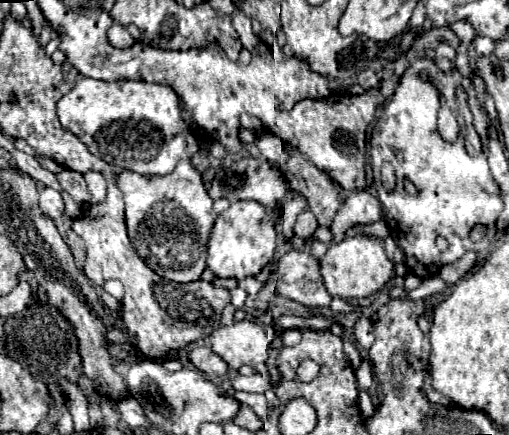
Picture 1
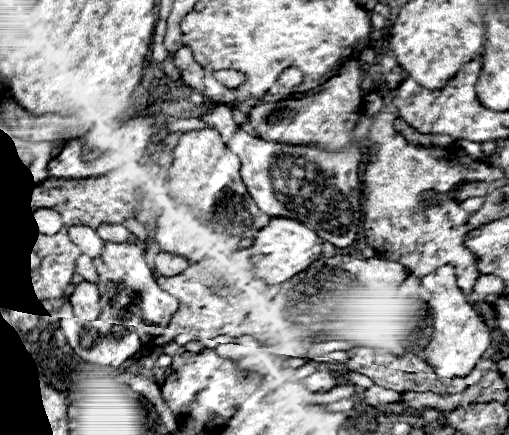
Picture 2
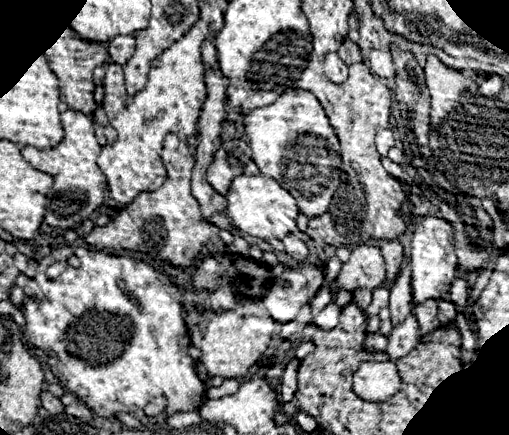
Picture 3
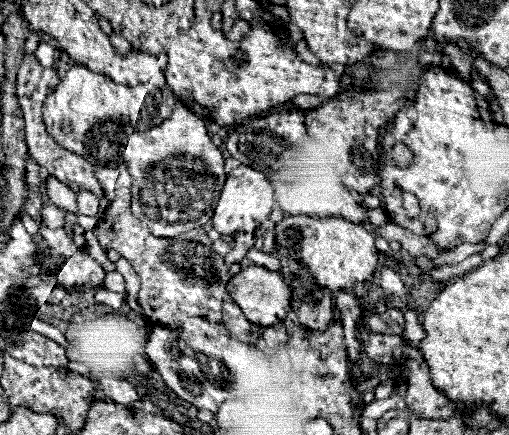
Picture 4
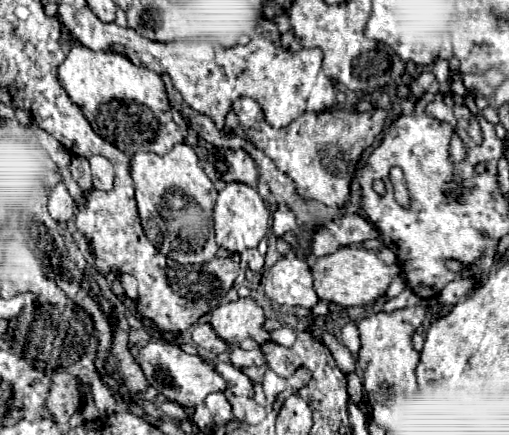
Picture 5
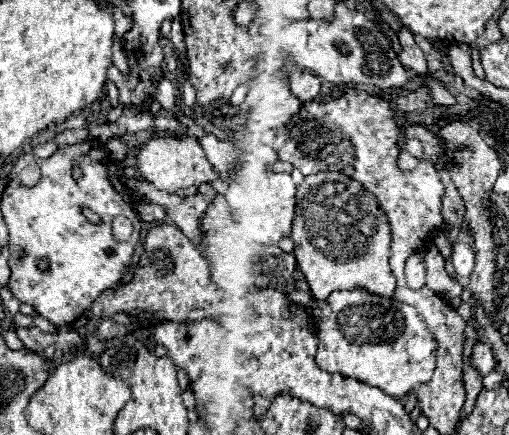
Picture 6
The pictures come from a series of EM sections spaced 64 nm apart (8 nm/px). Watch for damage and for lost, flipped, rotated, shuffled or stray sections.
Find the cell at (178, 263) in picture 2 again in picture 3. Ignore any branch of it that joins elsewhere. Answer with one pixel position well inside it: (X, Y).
(392, 254)

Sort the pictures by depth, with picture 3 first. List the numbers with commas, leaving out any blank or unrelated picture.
3, 5, 1, 6, 4, 2

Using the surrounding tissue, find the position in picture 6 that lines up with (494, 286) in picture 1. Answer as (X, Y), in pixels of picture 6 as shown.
(31, 107)

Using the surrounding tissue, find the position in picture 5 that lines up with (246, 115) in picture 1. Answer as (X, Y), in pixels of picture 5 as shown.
(238, 101)

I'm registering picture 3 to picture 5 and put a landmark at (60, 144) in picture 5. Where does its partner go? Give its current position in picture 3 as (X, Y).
(345, 25)

